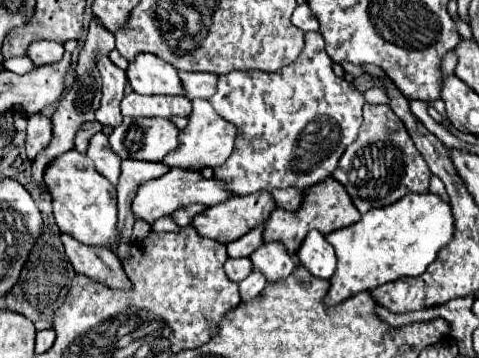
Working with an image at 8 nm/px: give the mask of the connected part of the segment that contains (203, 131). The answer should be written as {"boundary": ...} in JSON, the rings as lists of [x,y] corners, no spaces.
{"boundary":[[[193,98],[191,106],[193,106],[193,110],[191,110],[191,116],[187,118],[189,124],[179,134],[179,146],[163,158],[163,164],[167,164],[169,168],[183,168],[183,170],[199,172],[209,166],[215,168],[215,166],[223,164],[227,160],[227,156],[231,156],[233,146],[235,146],[235,128],[231,128],[231,124],[227,124],[227,120],[223,120],[221,116],[215,114],[209,100]]]}

